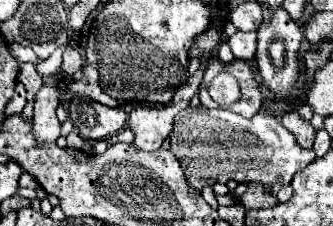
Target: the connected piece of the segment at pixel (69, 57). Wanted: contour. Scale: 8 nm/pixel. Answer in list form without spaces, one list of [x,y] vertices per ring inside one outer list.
[[[67,46],[65,54],[63,54],[63,66],[61,70],[69,76],[79,76],[81,74],[81,68],[83,68],[83,58],[79,56],[79,52],[71,46]]]

